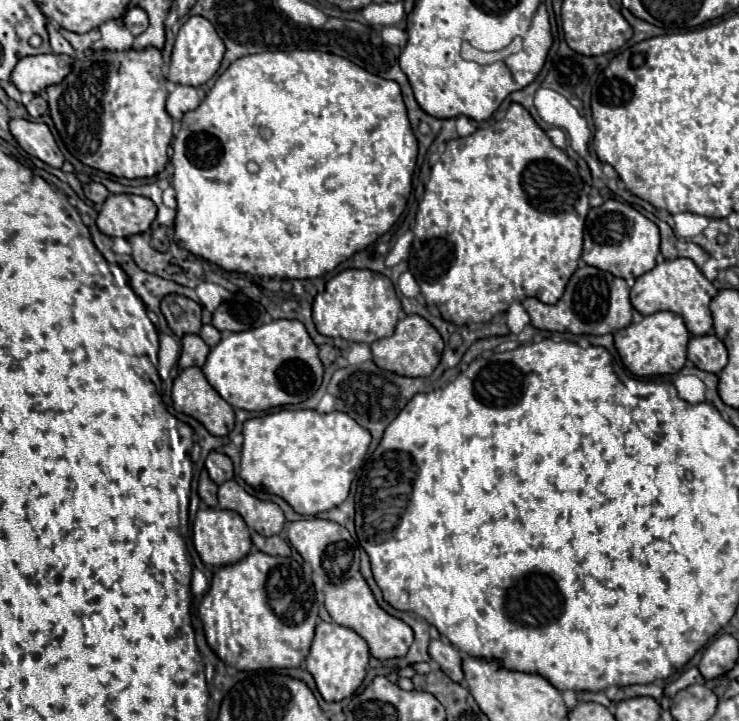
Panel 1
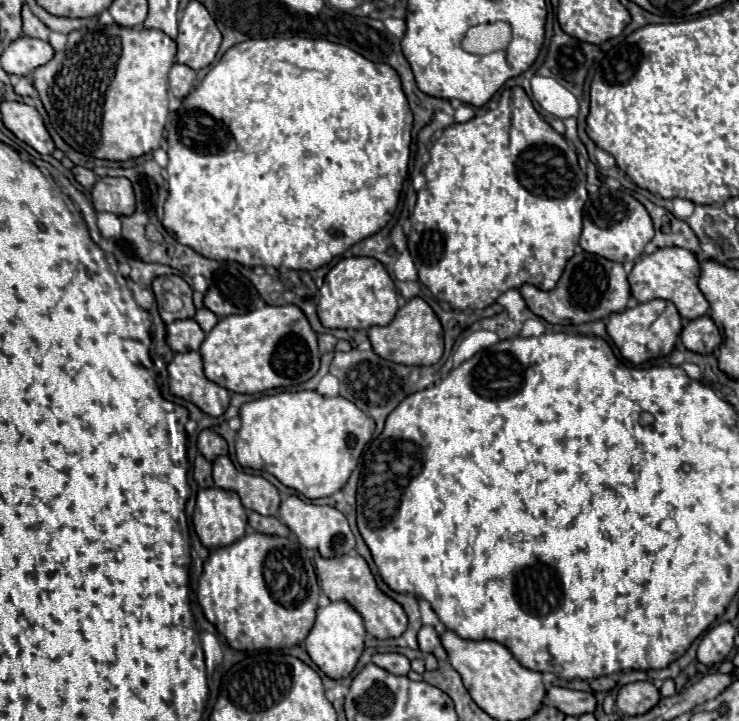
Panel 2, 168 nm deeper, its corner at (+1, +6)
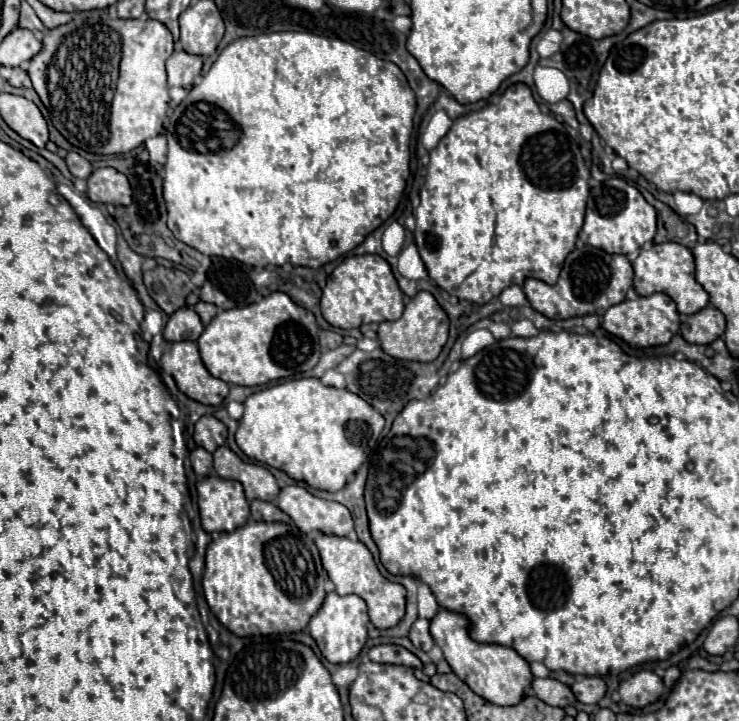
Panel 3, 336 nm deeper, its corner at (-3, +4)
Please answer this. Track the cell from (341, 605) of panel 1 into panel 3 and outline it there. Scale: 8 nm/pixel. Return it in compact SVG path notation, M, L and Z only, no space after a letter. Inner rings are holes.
M314 532L316 546L322 556L324 570L328 572L330 580L336 584L336 592L346 596L346 594L356 594L368 604L368 614L370 620L376 628L392 628L396 626L402 616L404 616L404 606L406 606L406 588L398 582L390 582L384 578L372 558L372 552L362 544L360 540L352 540L348 536L334 536L334 534L324 534L324 532Z

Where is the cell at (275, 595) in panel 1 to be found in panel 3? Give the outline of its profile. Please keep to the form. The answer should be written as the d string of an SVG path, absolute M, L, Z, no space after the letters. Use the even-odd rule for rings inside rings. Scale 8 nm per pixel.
M246 522L232 532L220 532L214 536L206 550L206 570L204 570L204 596L210 610L216 618L232 630L236 636L250 634L282 634L282 632L298 632L304 630L318 612L324 602L324 582L326 572L320 562L318 548L314 540L300 532L298 526L282 524L282 522Z

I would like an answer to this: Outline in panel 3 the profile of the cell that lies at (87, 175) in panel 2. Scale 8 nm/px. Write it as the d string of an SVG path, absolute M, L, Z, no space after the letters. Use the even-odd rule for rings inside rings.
M68 152L66 166L76 178L82 178L82 180L86 180L92 174L92 164L86 158L82 158L80 154L76 154L76 152Z

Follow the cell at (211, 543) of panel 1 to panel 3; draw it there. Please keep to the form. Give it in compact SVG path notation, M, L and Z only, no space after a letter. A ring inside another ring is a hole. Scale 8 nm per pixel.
M206 476L198 482L198 506L202 528L212 532L232 532L236 524L250 518L248 500L238 480L224 480L220 476Z

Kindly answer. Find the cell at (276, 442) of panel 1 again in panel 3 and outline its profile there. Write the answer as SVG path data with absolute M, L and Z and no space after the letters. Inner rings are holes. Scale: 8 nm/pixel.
M298 378L258 390L244 400L244 416L238 422L236 444L252 460L284 470L290 478L306 480L314 488L336 492L344 488L348 476L352 476L352 472L356 472L356 468L360 468L360 464L370 456L370 446L378 444L382 428L384 416L364 398L348 392L346 388L340 390L326 386L318 378Z

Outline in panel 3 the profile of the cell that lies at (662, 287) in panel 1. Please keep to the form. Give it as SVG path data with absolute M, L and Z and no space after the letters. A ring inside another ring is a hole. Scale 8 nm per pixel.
M678 242L654 244L650 250L640 250L638 258L632 262L632 268L634 268L634 290L640 296L664 292L676 302L680 314L692 314L708 306L708 292L694 278L694 256L690 248Z

